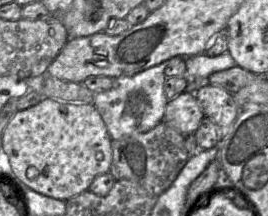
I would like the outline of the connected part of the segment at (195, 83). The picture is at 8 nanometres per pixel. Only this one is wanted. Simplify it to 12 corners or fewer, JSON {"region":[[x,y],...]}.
{"region":[[228,51],[186,58],[186,92],[195,93],[211,74],[233,68]]}

